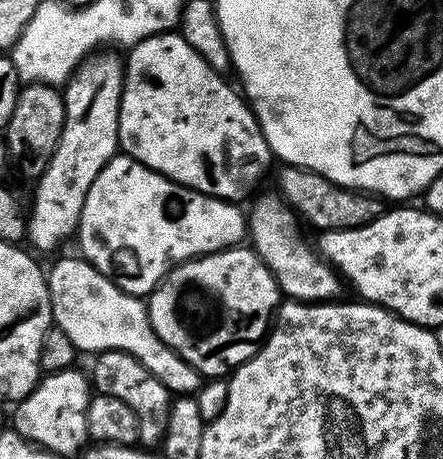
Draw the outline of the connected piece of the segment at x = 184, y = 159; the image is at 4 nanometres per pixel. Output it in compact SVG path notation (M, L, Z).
M167 31L157 33L154 37L146 37L139 41L137 45L129 50L130 58L127 56L124 61L124 76L122 78L122 102L118 108L118 143L121 152L128 157L134 157L141 165L146 165L154 172L170 178L178 185L187 185L190 189L196 190L209 197L219 197L222 201L241 202L241 197L246 197L258 185L258 180L266 173L266 168L272 162L270 144L266 142L266 136L262 134L262 129L258 126L258 119L254 115L254 110L244 100L243 94L237 88L234 89L225 80L223 74L216 72L205 59L188 44L181 32Z

